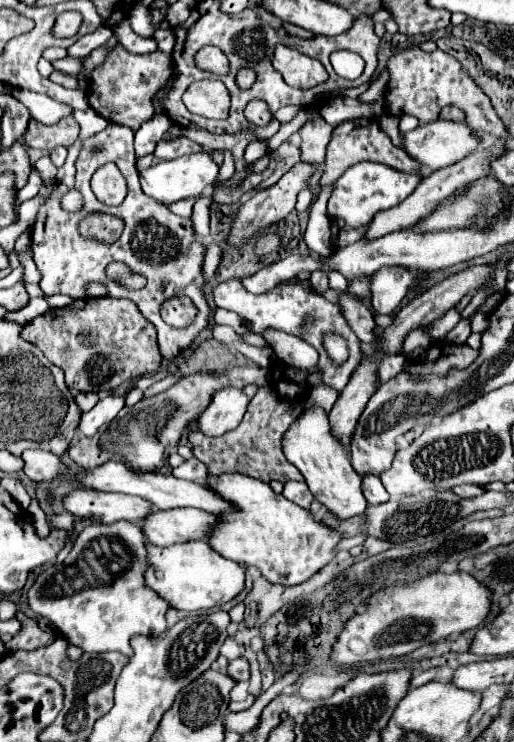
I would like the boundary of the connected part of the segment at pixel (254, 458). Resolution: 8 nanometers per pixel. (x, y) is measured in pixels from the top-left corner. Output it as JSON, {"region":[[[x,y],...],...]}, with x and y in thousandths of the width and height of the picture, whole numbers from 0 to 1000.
{"region":[[[508,520],[504,528],[492,534],[484,553],[481,553],[477,563],[469,566],[469,571],[457,580],[438,582],[434,588],[411,590],[411,588],[399,588],[383,574],[372,574],[368,596],[372,596],[375,615],[403,628],[407,642],[465,636],[465,639],[481,639],[481,642],[492,642],[512,650],[589,647],[586,636],[551,615],[551,606],[547,606],[551,585],[570,571],[578,558],[586,558],[589,547],[574,544],[574,542],[558,542],[558,539],[551,542],[539,536],[543,534],[527,520]]]}

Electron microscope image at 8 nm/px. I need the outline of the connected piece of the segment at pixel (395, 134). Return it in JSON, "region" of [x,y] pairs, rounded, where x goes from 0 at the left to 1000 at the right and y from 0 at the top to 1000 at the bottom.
{"region":[[[745,154],[745,175],[761,183],[761,189],[780,197],[780,178],[776,178],[776,159]]]}

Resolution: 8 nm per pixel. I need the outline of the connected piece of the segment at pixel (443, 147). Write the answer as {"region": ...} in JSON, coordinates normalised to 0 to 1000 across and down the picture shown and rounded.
{"region":[[[842,162],[842,164],[831,164],[831,167],[823,167],[823,170],[784,181],[784,199],[788,199],[788,205],[804,216],[819,218],[823,224],[831,224],[839,229],[870,226],[870,224],[901,216],[928,197],[932,197],[932,189],[920,183],[920,178],[905,167],[874,164],[874,162]]]}

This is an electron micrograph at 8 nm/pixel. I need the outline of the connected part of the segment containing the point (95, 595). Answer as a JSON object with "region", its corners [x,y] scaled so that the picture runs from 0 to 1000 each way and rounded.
{"region":[[[220,704],[220,706],[177,706],[150,720],[146,736],[126,752],[123,760],[80,768],[68,787],[56,795],[56,817],[76,827],[99,836],[111,849],[134,860],[138,868],[154,871],[161,879],[235,879],[259,884],[251,863],[259,854],[309,857],[325,849],[321,827],[333,819],[302,795],[282,790],[286,757],[286,725],[278,712],[259,704]]]}

